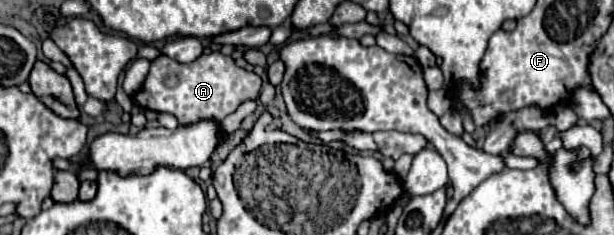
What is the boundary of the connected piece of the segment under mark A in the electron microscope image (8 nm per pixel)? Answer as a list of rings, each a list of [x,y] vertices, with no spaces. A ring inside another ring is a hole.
[[[210,52],[202,54],[190,64],[180,64],[164,54],[160,54],[156,60],[152,60],[152,68],[146,76],[146,82],[142,88],[134,94],[134,100],[154,112],[168,112],[178,118],[180,124],[198,124],[202,120],[216,120],[220,122],[228,114],[236,112],[238,106],[246,100],[256,100],[260,92],[262,78],[256,76],[254,72],[248,72],[244,68],[238,68],[230,56],[224,56],[220,52]],[[166,74],[176,74],[178,76],[178,86],[176,88],[166,88],[164,86],[164,76]]]

